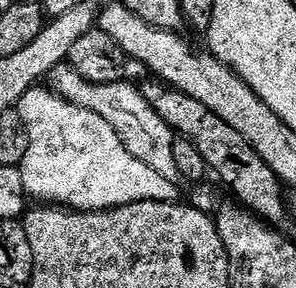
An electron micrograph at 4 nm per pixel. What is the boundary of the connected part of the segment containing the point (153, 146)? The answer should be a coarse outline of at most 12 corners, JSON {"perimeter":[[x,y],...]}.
{"perimeter":[[68,63],[65,101],[107,120],[130,155],[179,184],[174,129],[128,82],[94,84]]}

